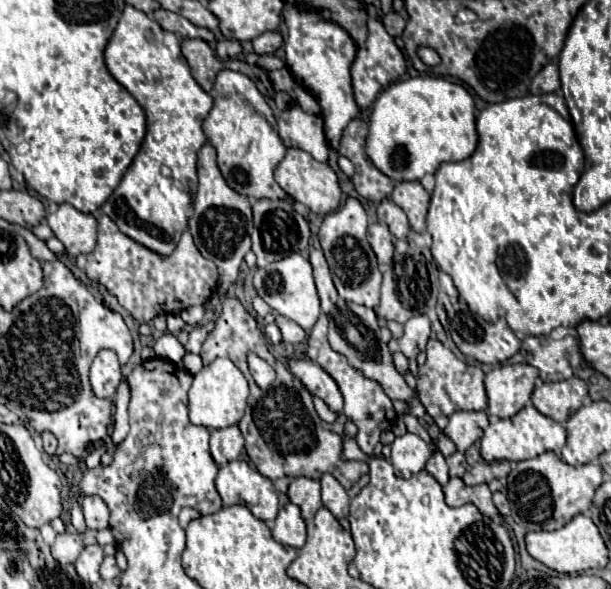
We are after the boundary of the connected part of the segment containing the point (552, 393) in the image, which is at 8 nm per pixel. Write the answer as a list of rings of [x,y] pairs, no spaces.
[[[538,377],[535,387],[537,389],[531,395],[535,409],[559,423],[567,423],[571,413],[575,413],[583,405],[583,399],[587,395],[587,383],[579,377],[557,383],[544,383]]]

